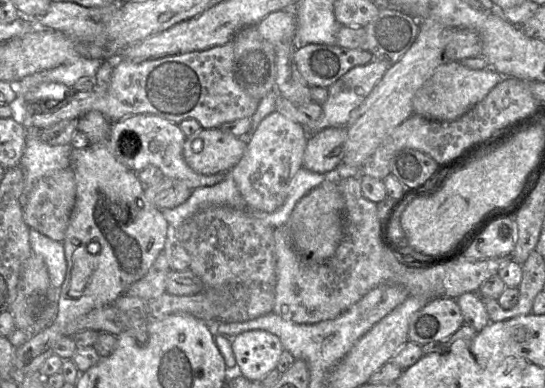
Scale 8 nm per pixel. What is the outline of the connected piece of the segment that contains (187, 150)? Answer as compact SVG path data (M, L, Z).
M202 128L185 139L183 158L197 173L227 173L240 161L246 146L245 138L222 132L219 128Z

